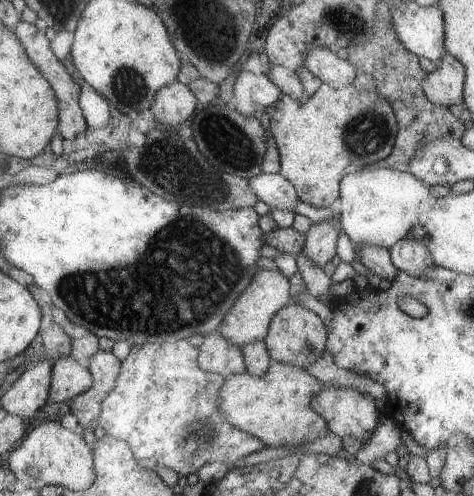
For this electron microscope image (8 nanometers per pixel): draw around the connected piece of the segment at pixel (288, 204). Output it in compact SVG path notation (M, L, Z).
M259 173L257 176L248 180L250 189L261 202L264 202L271 209L281 209L282 211L291 211L296 214L293 209L298 200L295 189L285 180L279 173Z

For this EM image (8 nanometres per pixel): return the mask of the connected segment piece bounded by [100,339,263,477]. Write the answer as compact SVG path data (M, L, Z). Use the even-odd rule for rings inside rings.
M181 339L170 343L131 345L128 355L121 361L118 385L102 404L100 426L107 434L128 444L137 462L145 468L155 470L156 465L166 466L179 476L186 477L188 474L195 474L205 462L231 464L263 446L257 437L235 428L225 420L218 403L224 377L201 369L196 363L197 358L199 348L191 345L187 339Z

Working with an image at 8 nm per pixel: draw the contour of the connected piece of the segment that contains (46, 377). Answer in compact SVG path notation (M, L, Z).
M51 359L39 361L4 386L1 406L9 415L33 418L39 410L48 408L54 365Z

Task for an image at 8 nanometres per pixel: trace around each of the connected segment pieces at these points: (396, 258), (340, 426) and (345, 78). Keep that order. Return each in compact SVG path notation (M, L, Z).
M401 239L391 246L391 259L397 271L403 271L414 277L421 277L436 266L433 257L422 242Z
M327 387L312 396L311 407L328 421L329 430L343 438L351 435L354 439L365 442L372 435L377 424L377 410L373 404L373 397L365 393L358 393L352 388Z
M321 47L312 48L307 53L303 67L317 76L322 84L334 89L352 84L356 76L356 70L349 61L339 59L335 53Z

